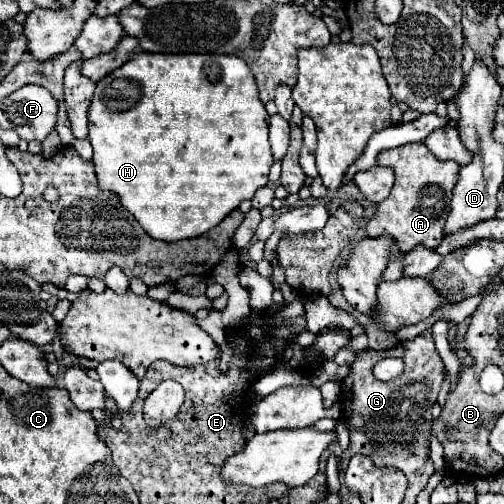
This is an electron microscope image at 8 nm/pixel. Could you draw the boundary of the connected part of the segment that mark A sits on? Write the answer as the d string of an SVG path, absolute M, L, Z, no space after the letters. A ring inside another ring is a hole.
M412 143L412 145L402 145L396 149L386 149L384 153L378 155L378 165L380 167L390 167L394 171L394 187L392 193L376 207L376 213L372 215L372 219L366 225L366 235L368 237L380 237L380 235L390 235L398 249L402 253L412 251L416 245L424 245L428 249L434 249L436 245L440 245L442 237L444 237L444 221L448 217L448 201L452 199L452 189L456 183L456 173L458 173L458 165L452 161L436 161L432 157L432 153L428 153L428 149L424 149L422 143Z

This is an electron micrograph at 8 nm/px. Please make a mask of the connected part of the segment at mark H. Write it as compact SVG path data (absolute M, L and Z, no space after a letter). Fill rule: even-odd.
M134 53L130 61L126 61L120 69L112 71L104 81L96 83L96 93L88 111L90 119L90 143L94 149L94 171L100 189L112 191L120 197L122 205L136 217L142 229L160 241L182 241L200 237L206 231L214 229L224 217L228 217L244 199L252 199L254 193L268 183L268 171L274 163L270 155L270 141L268 141L268 123L270 115L264 109L264 103L258 97L258 85L252 77L252 71L240 57L234 55L174 55L174 53Z

